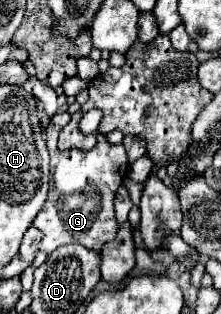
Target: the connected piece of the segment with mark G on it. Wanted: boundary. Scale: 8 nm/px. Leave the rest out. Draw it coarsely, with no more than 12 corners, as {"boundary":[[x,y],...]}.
{"boundary":[[70,114],[46,128],[50,192],[34,226],[40,250],[90,250],[116,238],[122,144],[60,152]]}

